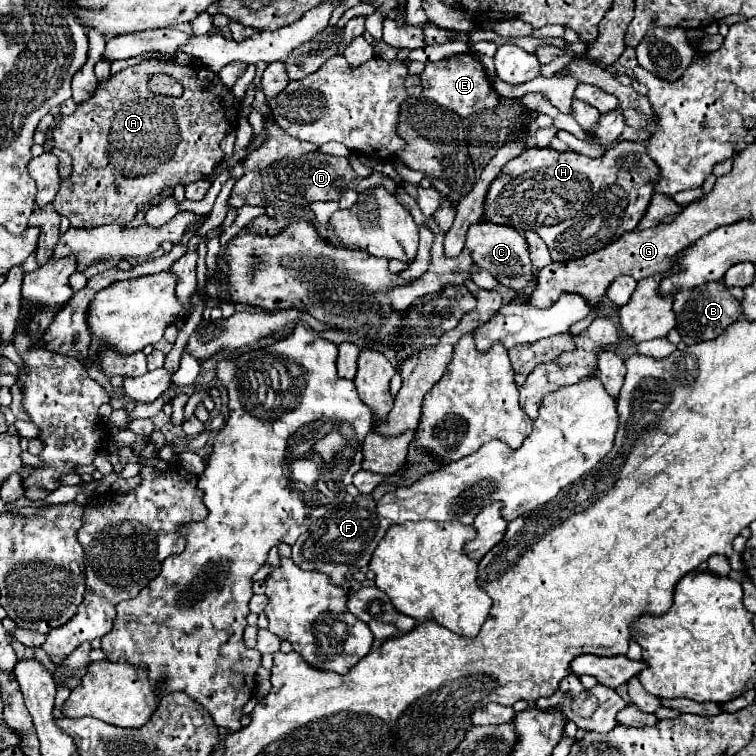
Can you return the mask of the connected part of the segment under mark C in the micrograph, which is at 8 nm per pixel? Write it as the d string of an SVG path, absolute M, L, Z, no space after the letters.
M479 222L469 228L465 246L473 254L473 262L485 270L489 270L503 286L519 292L531 284L531 280L537 276L533 272L533 264L529 258L529 244L527 240L513 230L511 226L501 226L493 222Z

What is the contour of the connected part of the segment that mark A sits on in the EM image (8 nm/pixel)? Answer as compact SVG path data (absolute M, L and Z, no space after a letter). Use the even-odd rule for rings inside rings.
M143 60L137 66L129 66L113 74L111 80L99 84L91 98L81 102L71 116L63 116L59 124L53 126L53 146L69 152L73 158L73 174L61 180L53 206L73 228L95 228L105 224L127 226L135 214L151 206L163 190L209 178L223 160L219 142L237 128L239 116L241 104L235 100L231 88L223 86L219 76L205 66L181 66L161 60ZM155 72L173 72L173 78L179 78L185 88L183 96L163 98L161 94L147 92L147 80Z

